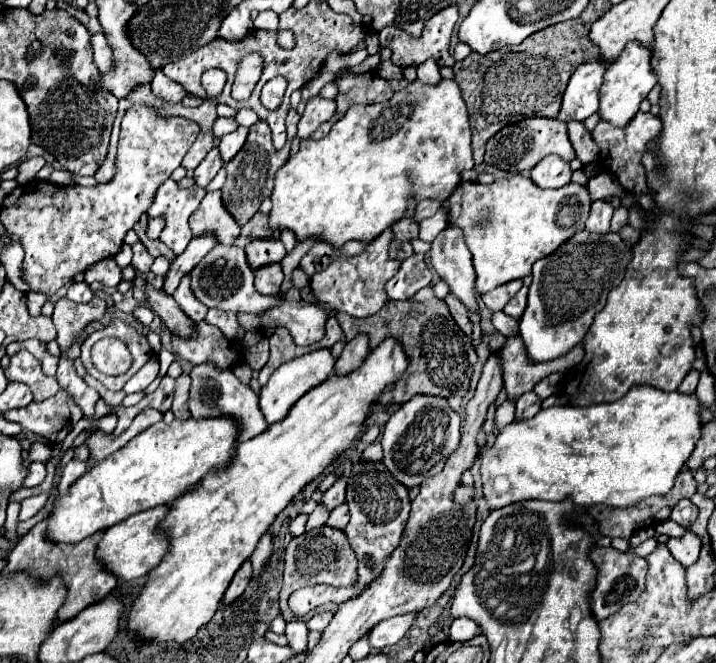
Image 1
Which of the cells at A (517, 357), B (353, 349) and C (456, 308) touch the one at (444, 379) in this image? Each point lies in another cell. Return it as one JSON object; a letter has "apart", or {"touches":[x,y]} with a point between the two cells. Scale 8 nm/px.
{"A":"apart","B":{"touches":[367,340]},"C":{"touches":[453,319]}}

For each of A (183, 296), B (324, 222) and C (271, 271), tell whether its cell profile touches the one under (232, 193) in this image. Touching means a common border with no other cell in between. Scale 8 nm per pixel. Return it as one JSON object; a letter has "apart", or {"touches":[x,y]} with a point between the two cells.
{"A":"apart","B":{"touches":[274,174]},"C":"apart"}

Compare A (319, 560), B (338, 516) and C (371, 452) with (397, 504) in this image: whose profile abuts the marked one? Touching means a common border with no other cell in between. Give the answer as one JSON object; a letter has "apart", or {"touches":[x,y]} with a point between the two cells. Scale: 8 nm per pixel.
{"A":{"touches":[331,585]},"B":{"touches":[349,515]},"C":{"touches":[370,460]}}

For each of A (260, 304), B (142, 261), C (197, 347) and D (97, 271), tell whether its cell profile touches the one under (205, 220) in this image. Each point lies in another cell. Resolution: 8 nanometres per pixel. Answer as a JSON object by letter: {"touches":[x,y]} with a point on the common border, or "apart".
{"A":{"touches":[225,244]},"B":"apart","C":"apart","D":"apart"}

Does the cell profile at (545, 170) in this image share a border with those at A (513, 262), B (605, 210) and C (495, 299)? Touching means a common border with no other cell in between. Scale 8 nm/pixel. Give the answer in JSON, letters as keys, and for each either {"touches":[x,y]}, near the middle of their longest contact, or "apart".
{"A":{"touches":[543,187]},"B":"apart","C":"apart"}

